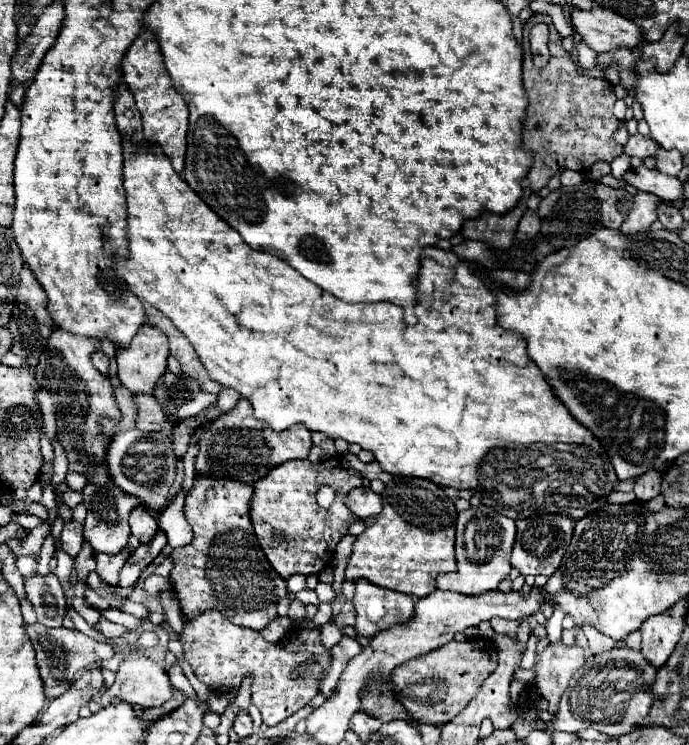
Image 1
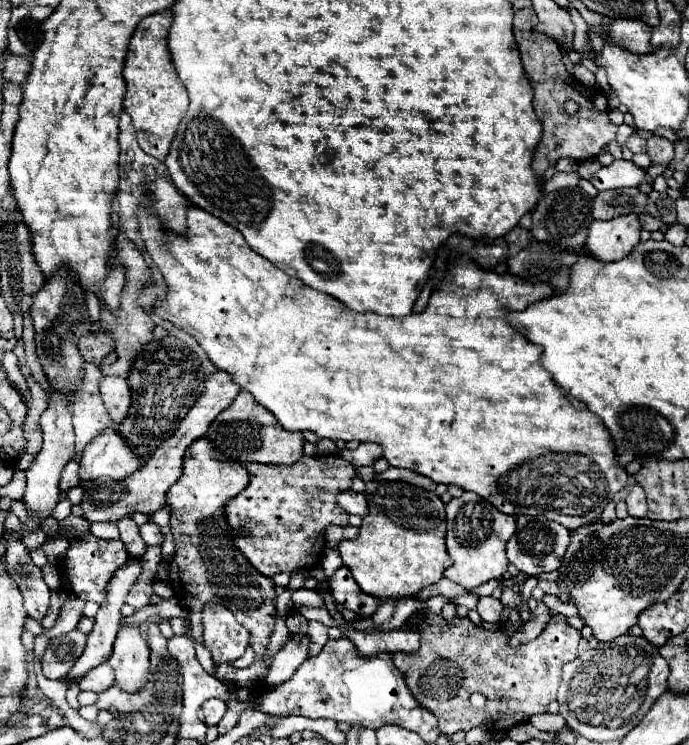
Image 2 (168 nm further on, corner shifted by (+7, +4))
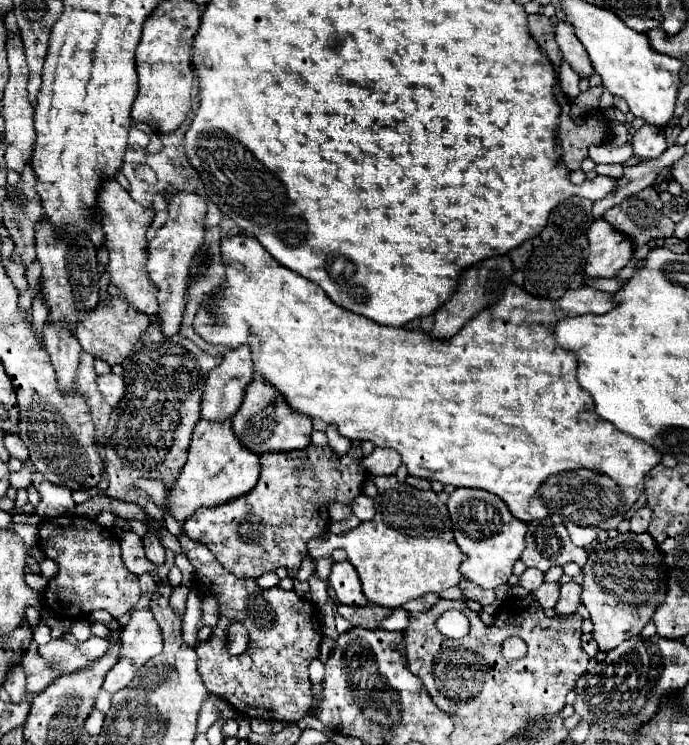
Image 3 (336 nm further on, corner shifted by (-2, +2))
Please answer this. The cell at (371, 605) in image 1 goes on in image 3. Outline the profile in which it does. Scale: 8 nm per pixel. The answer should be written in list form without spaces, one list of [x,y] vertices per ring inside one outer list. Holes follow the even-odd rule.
[[[347,560],[345,562],[333,562],[329,584],[333,586],[337,600],[341,604],[351,604],[351,606],[367,606],[369,604],[369,600],[365,600],[365,594],[361,592],[359,576]]]

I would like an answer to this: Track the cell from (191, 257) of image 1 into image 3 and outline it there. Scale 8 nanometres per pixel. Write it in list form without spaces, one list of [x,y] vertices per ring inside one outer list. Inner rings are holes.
[[[241,234],[241,236],[225,238],[221,242],[221,254],[223,254],[225,270],[227,270],[227,290],[221,290],[211,300],[211,304],[215,308],[213,314],[219,318],[219,322],[215,322],[213,316],[209,316],[205,310],[201,310],[195,318],[195,332],[209,344],[225,344],[229,348],[237,348],[241,344],[251,346],[255,374],[267,378],[287,398],[289,406],[295,412],[307,414],[311,418],[321,418],[327,424],[335,424],[339,428],[341,436],[345,436],[349,440],[371,440],[375,446],[397,450],[403,458],[403,464],[409,468],[411,476],[425,478],[431,482],[439,480],[443,484],[453,484],[453,486],[473,486],[473,488],[483,488],[487,492],[493,492],[509,506],[511,514],[523,522],[531,522],[535,518],[547,518],[553,514],[557,514],[559,518],[569,518],[571,540],[583,548],[585,544],[591,544],[599,536],[599,532],[609,532],[609,530],[617,528],[617,524],[623,520],[623,514],[627,510],[631,510],[631,506],[641,496],[645,476],[651,472],[651,468],[655,468],[663,460],[663,456],[653,446],[649,446],[629,434],[619,432],[611,422],[605,422],[595,414],[591,396],[577,384],[577,358],[573,356],[573,352],[561,348],[553,340],[551,328],[555,326],[557,320],[567,318],[567,316],[577,316],[577,314],[589,314],[589,312],[595,312],[595,314],[609,312],[617,304],[613,294],[599,292],[595,288],[585,286],[579,290],[569,290],[559,300],[553,302],[547,298],[535,298],[535,296],[527,294],[523,288],[511,284],[509,290],[499,298],[497,304],[483,310],[475,318],[471,318],[463,326],[463,330],[459,334],[455,334],[451,340],[433,340],[429,334],[425,334],[421,330],[381,326],[381,324],[373,324],[371,320],[365,320],[365,316],[345,312],[341,306],[327,300],[325,292],[321,288],[317,288],[317,284],[313,284],[311,280],[305,280],[303,276],[295,274],[293,270],[277,264],[277,260],[273,260],[273,256],[269,256],[269,252],[265,252],[265,248],[261,248],[261,244],[257,244],[257,240],[253,240],[251,236]],[[535,326],[537,326],[537,330],[535,330]],[[549,478],[553,478],[553,486],[547,486]]]

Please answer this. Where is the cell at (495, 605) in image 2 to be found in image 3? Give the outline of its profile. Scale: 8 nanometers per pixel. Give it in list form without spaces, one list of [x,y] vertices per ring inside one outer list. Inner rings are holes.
[[[462,579],[459,582],[459,588],[462,590],[464,596],[469,599],[476,601],[483,605],[489,605],[495,600],[495,592],[491,589],[483,589],[469,580]]]

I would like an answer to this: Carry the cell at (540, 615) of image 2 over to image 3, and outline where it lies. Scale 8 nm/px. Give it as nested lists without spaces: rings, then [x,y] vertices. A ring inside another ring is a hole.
[[[567,582],[561,586],[561,598],[555,606],[559,614],[573,614],[581,606],[581,584]]]

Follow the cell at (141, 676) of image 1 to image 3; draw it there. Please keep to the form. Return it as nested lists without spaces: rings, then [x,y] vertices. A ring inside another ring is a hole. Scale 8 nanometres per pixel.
[[[151,610],[131,612],[129,624],[123,628],[121,644],[123,654],[131,658],[137,668],[163,650],[163,636]]]

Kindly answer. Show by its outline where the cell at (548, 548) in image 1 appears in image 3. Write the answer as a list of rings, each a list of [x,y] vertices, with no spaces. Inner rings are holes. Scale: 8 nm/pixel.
[[[549,518],[529,522],[525,540],[527,546],[521,554],[521,560],[529,568],[547,572],[551,566],[577,562],[583,568],[587,562],[585,550],[571,542],[567,528],[561,524],[553,524]]]

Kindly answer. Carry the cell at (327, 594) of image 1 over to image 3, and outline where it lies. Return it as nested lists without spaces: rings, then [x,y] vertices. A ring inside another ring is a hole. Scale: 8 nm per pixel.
[[[395,608],[395,612],[381,622],[381,628],[385,628],[385,630],[401,630],[403,632],[407,626],[409,626],[409,614],[403,608]]]

